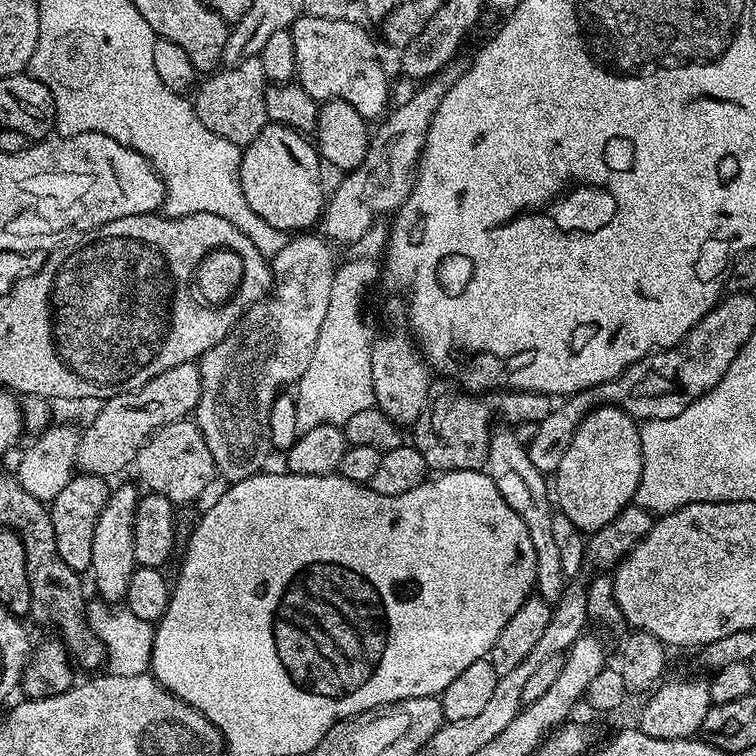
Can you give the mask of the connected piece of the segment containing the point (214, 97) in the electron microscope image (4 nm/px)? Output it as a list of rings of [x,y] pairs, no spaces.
[[[251,56],[237,64],[221,67],[211,73],[205,80],[208,81],[205,84],[203,81],[194,92],[194,107],[202,126],[206,126],[206,130],[226,138],[231,144],[246,146],[263,130],[265,124],[269,123],[269,118],[266,114],[266,98],[264,97],[266,81],[260,57]]]

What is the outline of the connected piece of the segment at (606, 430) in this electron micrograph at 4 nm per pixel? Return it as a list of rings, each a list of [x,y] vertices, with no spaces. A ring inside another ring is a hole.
[[[595,408],[578,426],[570,450],[562,457],[562,466],[554,473],[554,500],[559,511],[574,522],[581,532],[591,534],[615,520],[623,508],[635,501],[638,482],[642,478],[642,442],[637,421],[621,408]]]

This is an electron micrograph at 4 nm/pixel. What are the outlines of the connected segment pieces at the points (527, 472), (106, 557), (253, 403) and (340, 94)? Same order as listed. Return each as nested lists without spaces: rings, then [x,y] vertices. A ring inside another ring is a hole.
[[[509,429],[495,431],[491,435],[486,471],[510,510],[517,512],[522,522],[526,522],[526,530],[530,530],[530,543],[534,545],[536,559],[535,591],[546,601],[559,600],[566,587],[566,578],[562,574],[562,562],[558,559],[558,545],[554,539],[554,500],[549,483],[548,486],[546,484],[547,477],[537,470],[529,458],[527,447],[518,442],[516,434]]]
[[[120,484],[108,493],[106,506],[102,506],[102,514],[98,514],[98,526],[94,526],[94,547],[90,553],[90,577],[96,583],[95,595],[116,606],[126,594],[126,586],[130,586],[130,574],[138,567],[134,558],[134,514],[141,493],[136,492],[137,485]]]
[[[316,234],[293,235],[286,246],[271,257],[271,293],[247,309],[228,336],[206,350],[198,361],[202,390],[196,403],[194,421],[206,438],[206,446],[210,446],[217,473],[225,476],[225,481],[245,480],[265,471],[267,464],[264,463],[274,452],[270,436],[270,406],[274,406],[276,395],[289,387],[284,368],[288,372],[294,371],[299,377],[306,374],[306,366],[310,366],[310,354],[318,342],[318,330],[322,330],[326,309],[330,307],[330,290],[334,290],[334,274],[338,267],[338,259],[331,246],[322,237],[312,235]]]
[[[301,14],[290,29],[294,38],[295,79],[317,102],[350,102],[358,114],[372,122],[389,111],[388,76],[384,73],[384,64],[376,53],[371,34],[354,20],[331,20]]]

